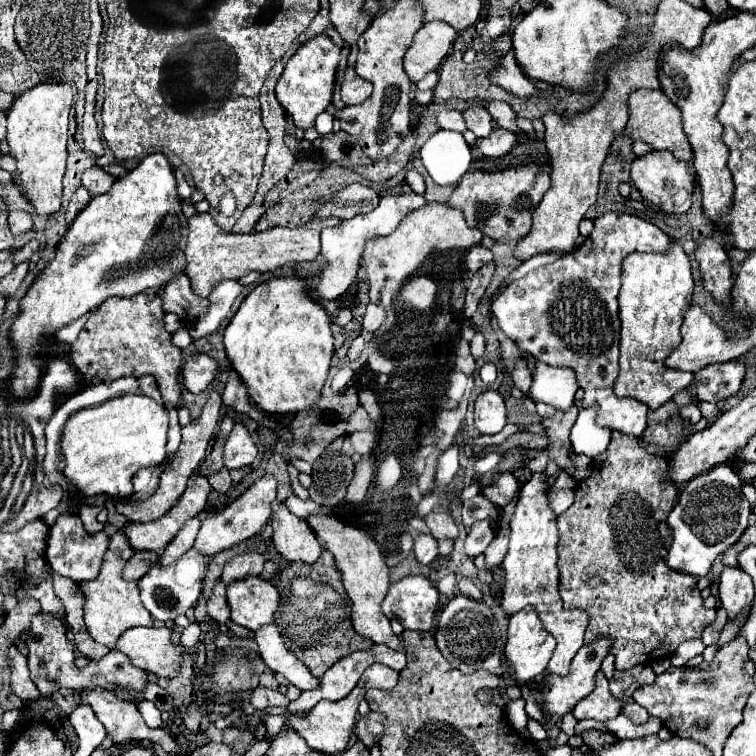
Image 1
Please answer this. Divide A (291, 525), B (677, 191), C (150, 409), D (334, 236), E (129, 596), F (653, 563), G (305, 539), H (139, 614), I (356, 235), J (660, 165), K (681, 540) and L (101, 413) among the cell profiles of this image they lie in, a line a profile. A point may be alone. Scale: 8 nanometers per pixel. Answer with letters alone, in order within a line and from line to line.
A G
B J
C L
D I
E H
F
K

